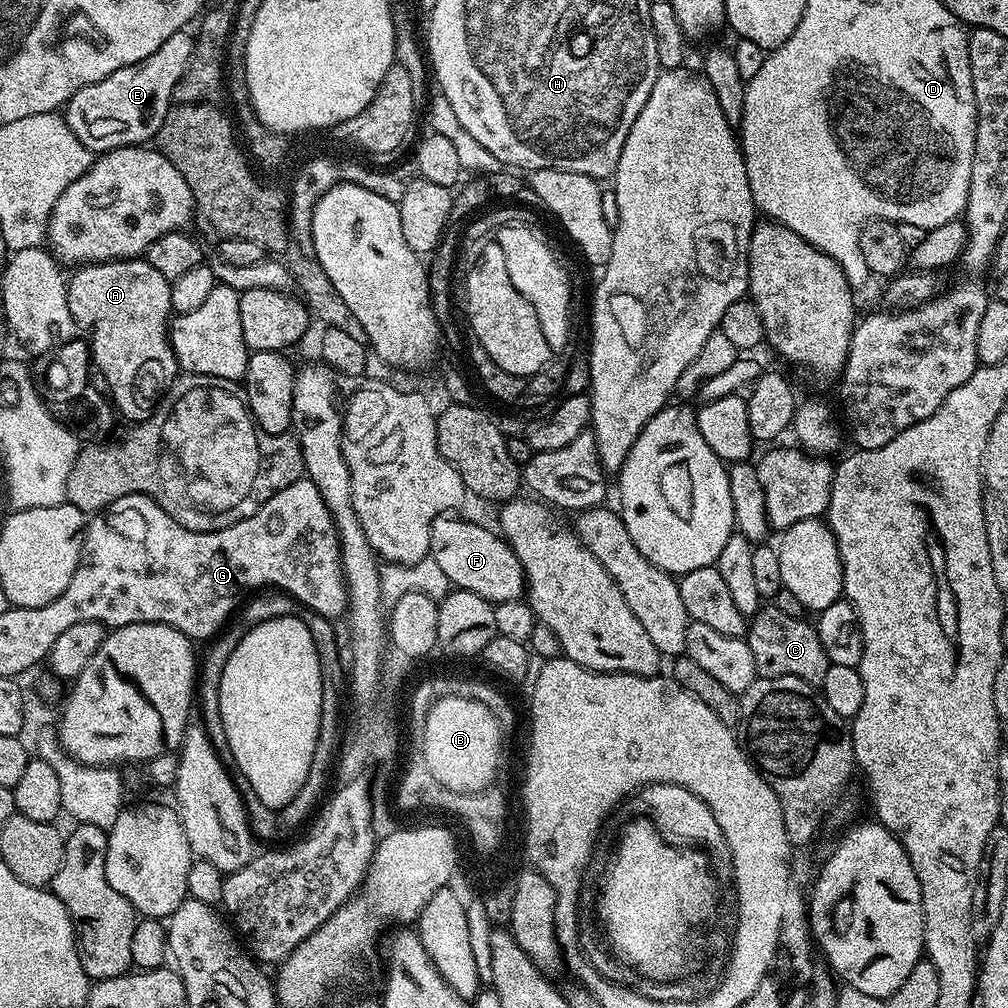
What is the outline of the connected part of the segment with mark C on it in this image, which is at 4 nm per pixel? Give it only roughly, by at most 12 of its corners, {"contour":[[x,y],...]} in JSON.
{"contour":[[761,607],[746,639],[757,677],[818,686],[828,655],[815,623]]}

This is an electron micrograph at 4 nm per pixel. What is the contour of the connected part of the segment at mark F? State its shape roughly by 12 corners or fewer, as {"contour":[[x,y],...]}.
{"contour":[[445,514],[430,558],[494,606],[526,592],[503,535]]}

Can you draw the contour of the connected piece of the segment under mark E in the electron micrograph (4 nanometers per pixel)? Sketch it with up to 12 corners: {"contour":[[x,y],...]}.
{"contour":[[184,30],[62,112],[93,154],[147,145],[190,62]]}

